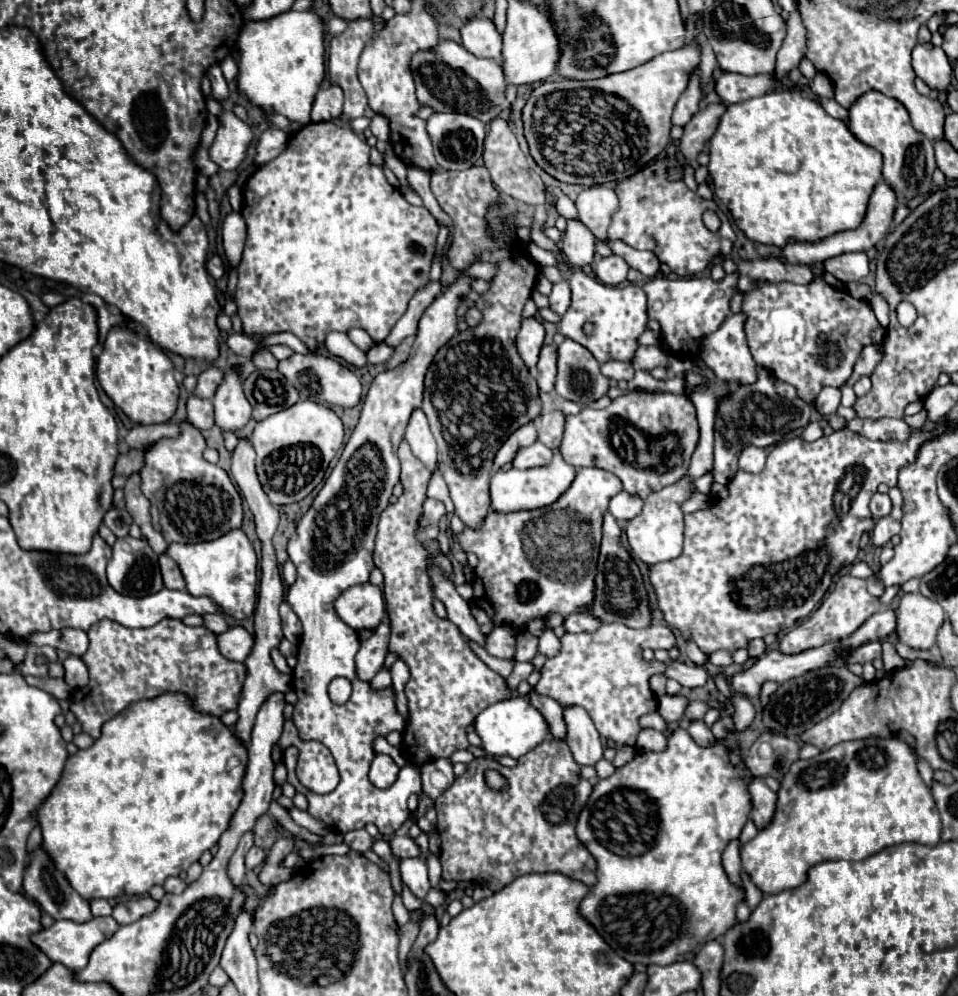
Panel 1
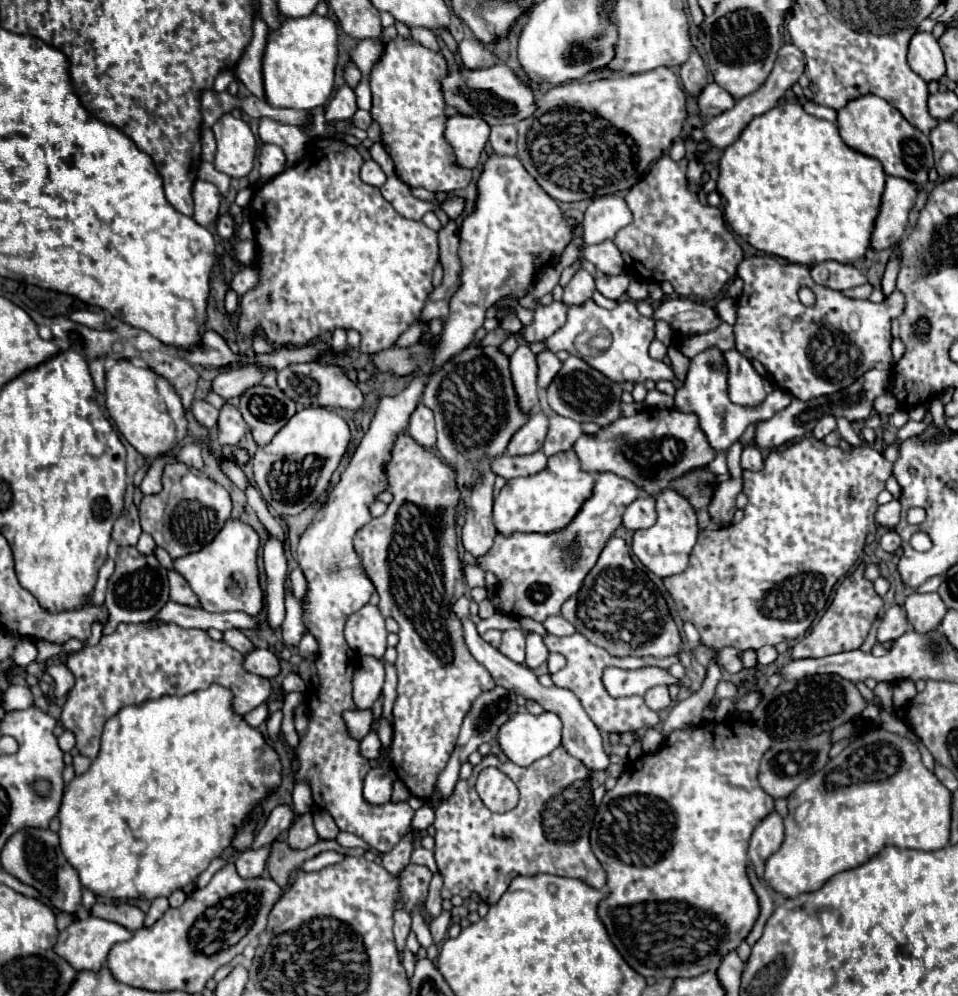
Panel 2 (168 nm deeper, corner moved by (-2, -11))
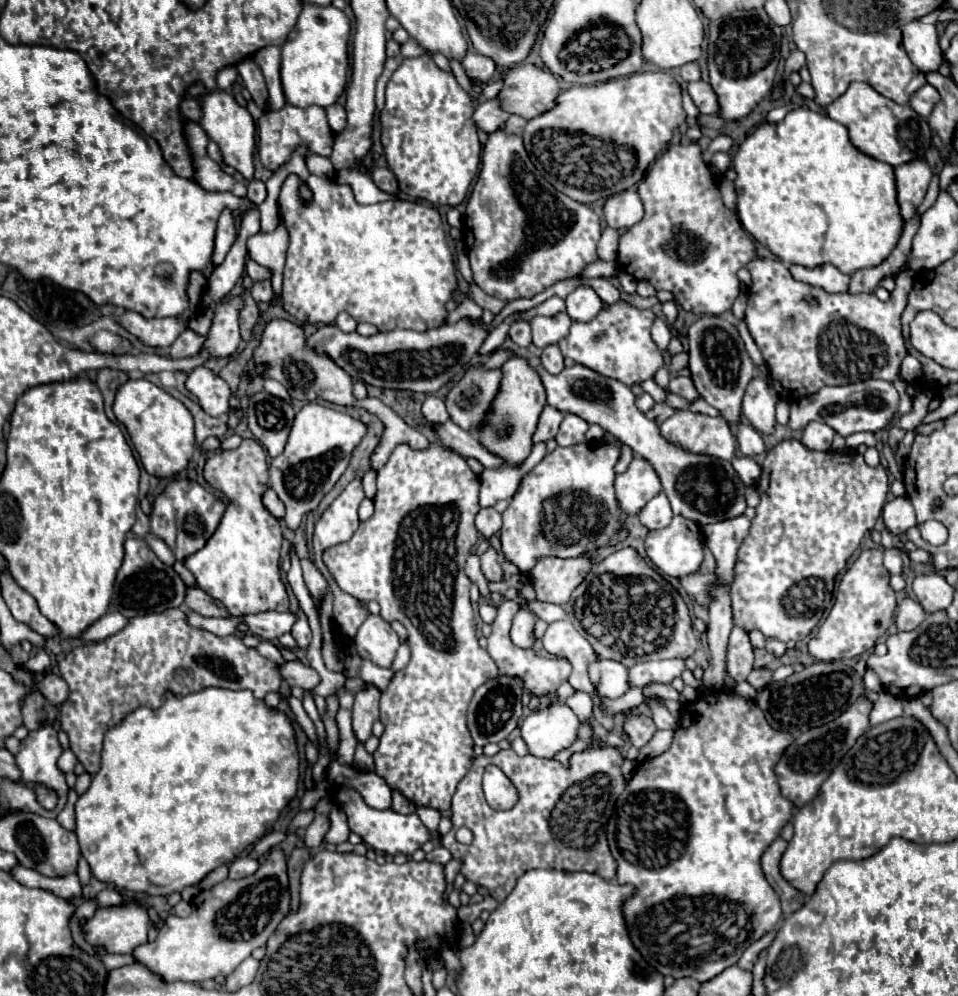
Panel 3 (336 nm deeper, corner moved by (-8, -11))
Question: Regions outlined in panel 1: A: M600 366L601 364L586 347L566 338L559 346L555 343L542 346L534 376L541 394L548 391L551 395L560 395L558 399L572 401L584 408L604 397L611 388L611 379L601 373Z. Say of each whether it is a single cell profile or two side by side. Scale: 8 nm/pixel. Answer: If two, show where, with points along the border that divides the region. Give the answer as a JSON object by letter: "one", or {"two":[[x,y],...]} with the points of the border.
{"A":{"two":[[557,346],[556,370],[554,393]]}}

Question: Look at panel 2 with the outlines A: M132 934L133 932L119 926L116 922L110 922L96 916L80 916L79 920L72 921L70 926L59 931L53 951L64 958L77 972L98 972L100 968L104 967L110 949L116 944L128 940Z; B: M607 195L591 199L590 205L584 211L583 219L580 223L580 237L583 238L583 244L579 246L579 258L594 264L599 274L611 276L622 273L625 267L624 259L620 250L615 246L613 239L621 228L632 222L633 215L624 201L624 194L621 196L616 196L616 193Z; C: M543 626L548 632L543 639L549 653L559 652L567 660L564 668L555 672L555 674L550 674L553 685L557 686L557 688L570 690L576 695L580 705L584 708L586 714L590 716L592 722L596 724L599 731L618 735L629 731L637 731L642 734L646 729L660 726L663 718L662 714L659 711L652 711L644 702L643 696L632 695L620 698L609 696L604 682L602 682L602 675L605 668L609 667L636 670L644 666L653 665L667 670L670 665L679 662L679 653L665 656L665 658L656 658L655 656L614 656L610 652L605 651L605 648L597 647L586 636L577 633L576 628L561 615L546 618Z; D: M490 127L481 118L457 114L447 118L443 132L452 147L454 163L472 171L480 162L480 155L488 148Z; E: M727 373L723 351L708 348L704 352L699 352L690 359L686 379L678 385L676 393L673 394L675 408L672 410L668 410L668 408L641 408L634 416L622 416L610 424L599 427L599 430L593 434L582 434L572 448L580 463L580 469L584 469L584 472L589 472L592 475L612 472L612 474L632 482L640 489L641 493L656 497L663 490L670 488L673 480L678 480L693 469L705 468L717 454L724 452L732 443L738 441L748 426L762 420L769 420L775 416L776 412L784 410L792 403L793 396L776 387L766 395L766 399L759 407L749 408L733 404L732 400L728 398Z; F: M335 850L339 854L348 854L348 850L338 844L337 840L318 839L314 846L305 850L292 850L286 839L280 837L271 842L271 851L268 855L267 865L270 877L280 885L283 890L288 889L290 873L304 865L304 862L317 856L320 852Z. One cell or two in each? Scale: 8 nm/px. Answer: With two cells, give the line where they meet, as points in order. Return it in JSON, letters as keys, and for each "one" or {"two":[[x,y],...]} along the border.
{"A":"one","B":{"two":[[612,240],[607,239],[595,244],[583,243]]},"C":{"two":[[548,633],[559,636],[576,633]]},"D":"one","E":{"two":[[675,406],[677,410],[691,412],[697,417],[701,431],[716,454]]},"F":"one"}

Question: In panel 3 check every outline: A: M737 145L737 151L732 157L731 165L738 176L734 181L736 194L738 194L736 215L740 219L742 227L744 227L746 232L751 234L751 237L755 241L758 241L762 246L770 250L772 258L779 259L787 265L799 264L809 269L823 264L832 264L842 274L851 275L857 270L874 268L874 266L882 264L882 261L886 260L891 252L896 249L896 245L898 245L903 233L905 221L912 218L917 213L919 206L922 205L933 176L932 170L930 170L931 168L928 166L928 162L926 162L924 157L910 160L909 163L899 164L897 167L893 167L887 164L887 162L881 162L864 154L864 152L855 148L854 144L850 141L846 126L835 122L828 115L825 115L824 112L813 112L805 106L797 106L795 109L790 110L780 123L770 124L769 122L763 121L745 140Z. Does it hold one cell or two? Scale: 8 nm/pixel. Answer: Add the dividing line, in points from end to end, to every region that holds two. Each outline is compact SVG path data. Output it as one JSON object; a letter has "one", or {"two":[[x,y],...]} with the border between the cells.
{"A":{"two":[[895,167],[896,199],[900,213],[905,220]]}}

